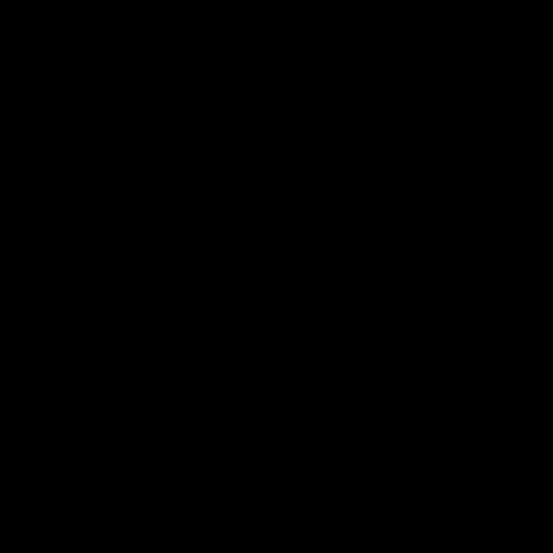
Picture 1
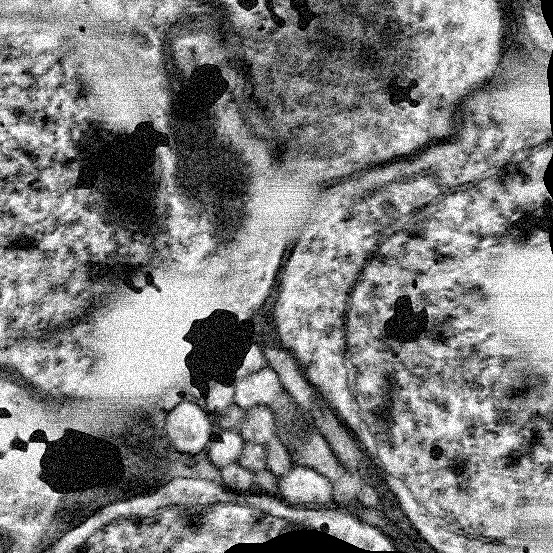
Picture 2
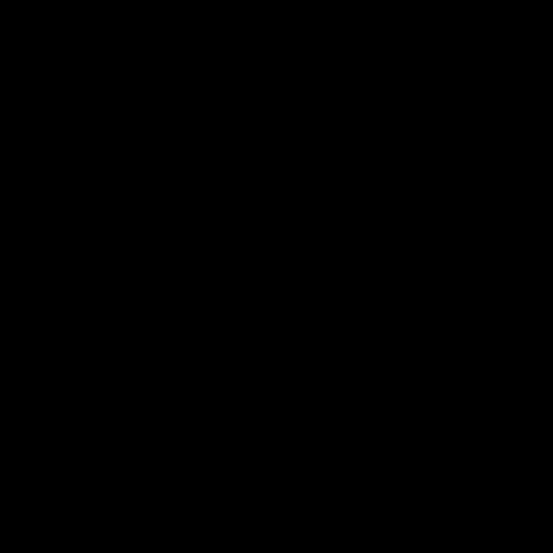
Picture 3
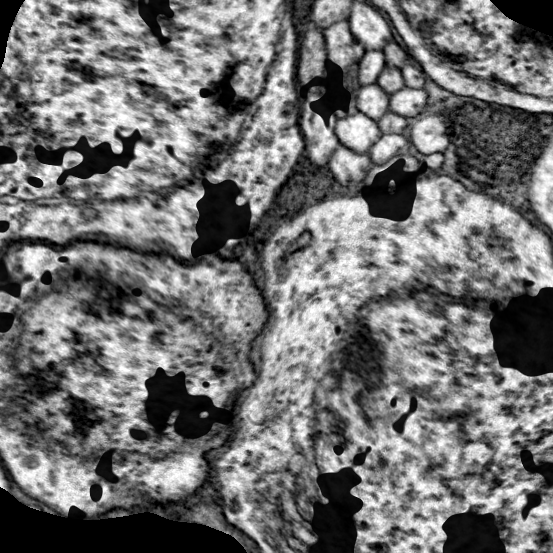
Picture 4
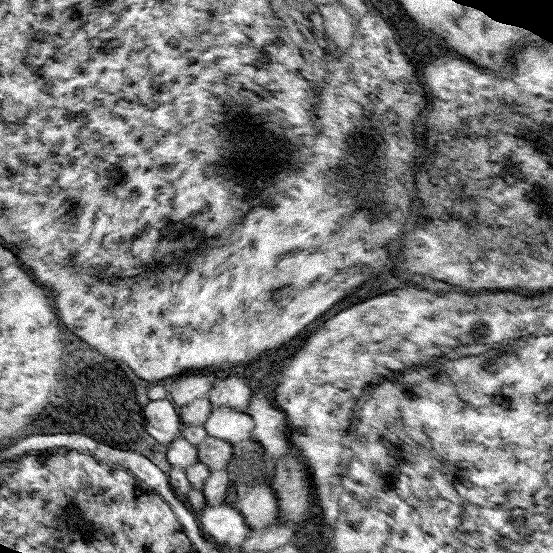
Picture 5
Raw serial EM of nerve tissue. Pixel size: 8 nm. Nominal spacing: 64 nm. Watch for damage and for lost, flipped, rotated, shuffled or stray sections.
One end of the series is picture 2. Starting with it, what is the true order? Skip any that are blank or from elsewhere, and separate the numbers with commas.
2, 5, 4

